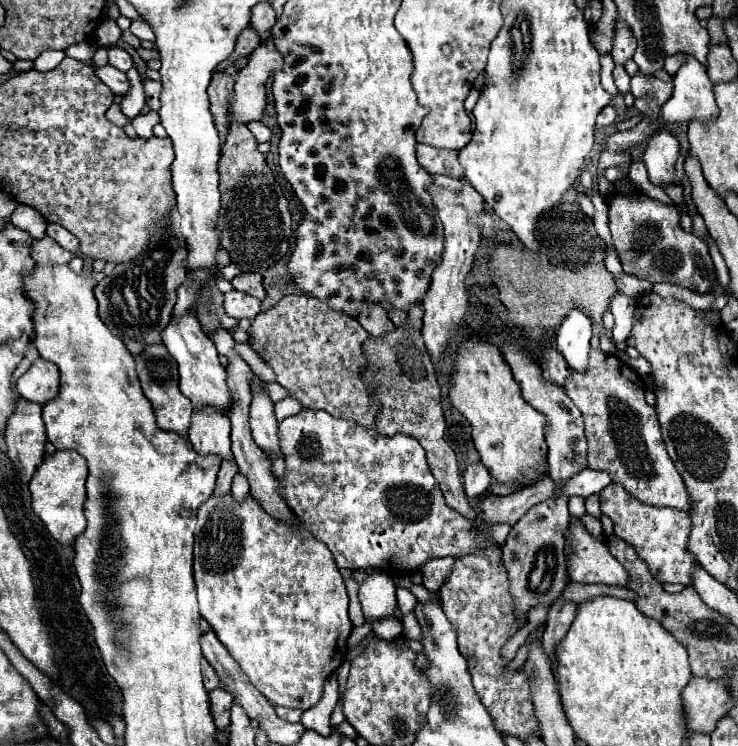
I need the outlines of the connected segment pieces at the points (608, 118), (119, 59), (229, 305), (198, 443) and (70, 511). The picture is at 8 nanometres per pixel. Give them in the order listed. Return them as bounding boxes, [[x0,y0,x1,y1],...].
[[597,106,617,128],[109,46,133,72],[225,290,261,320],[189,408,231,460],[29,450,87,544]]

